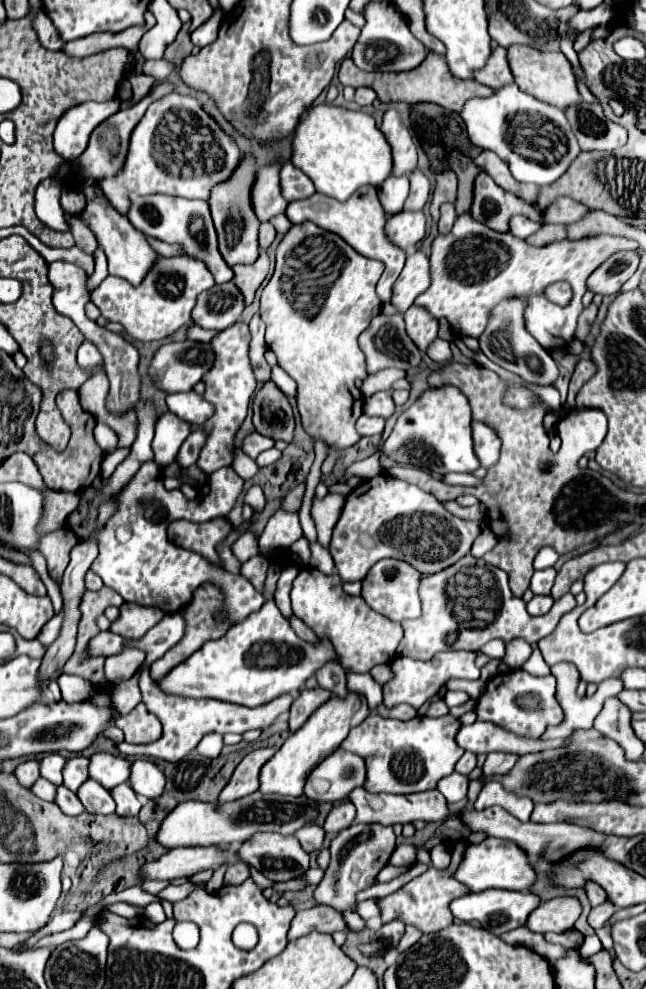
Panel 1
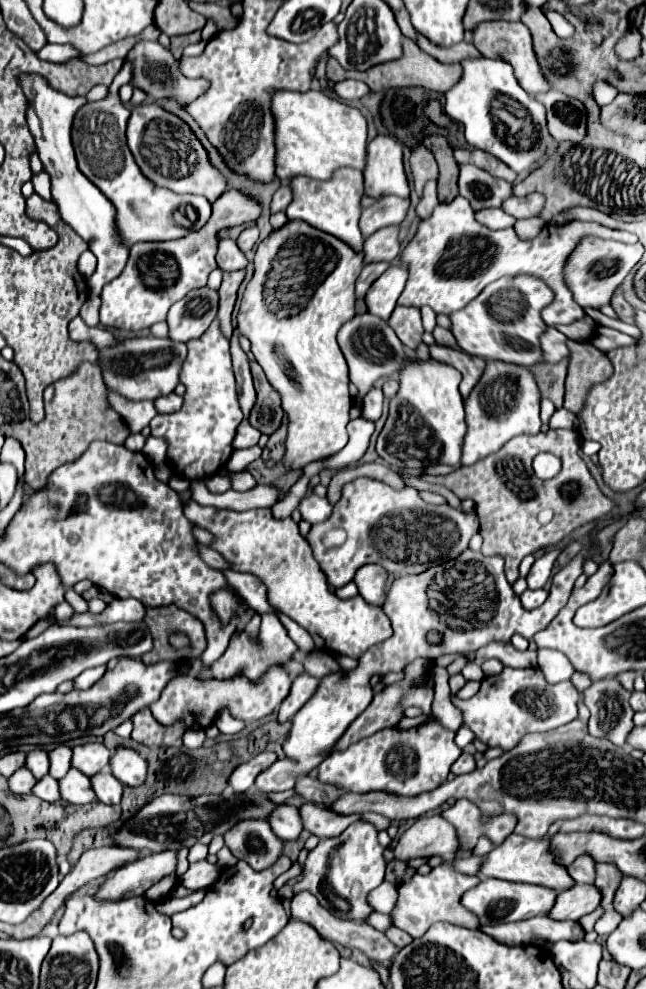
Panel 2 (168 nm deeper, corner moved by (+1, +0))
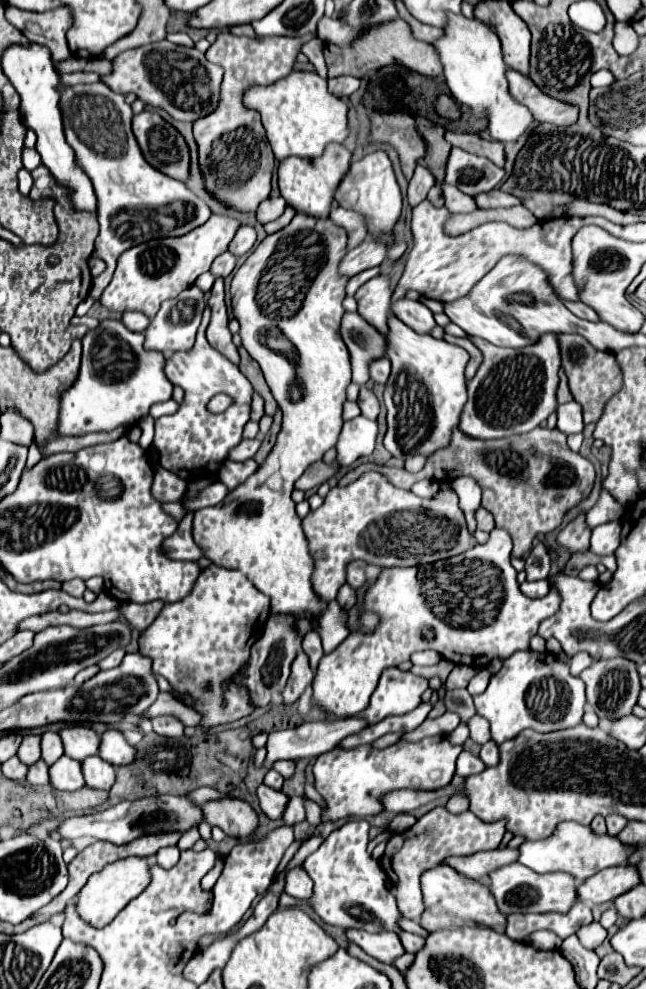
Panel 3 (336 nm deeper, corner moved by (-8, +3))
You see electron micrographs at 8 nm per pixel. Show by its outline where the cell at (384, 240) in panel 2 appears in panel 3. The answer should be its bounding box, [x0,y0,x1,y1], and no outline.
[340,241,388,275]

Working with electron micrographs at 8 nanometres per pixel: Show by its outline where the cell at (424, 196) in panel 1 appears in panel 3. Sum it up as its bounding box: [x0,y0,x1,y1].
[332,207,368,249]

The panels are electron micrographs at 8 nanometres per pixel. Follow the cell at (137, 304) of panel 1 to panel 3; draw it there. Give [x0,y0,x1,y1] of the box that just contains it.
[100,213,240,317]

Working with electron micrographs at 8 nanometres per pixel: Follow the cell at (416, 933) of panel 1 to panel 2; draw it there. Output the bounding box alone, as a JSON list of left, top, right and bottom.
[291,892,395,962]

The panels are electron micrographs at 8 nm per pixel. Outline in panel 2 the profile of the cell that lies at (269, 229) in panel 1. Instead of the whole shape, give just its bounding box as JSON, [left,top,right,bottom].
[237,226,259,252]

